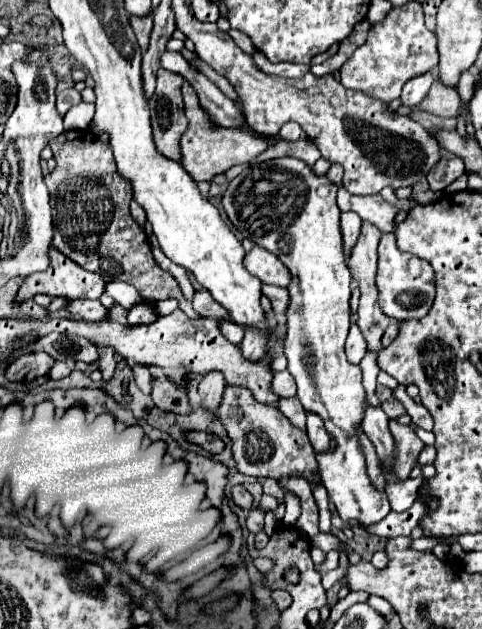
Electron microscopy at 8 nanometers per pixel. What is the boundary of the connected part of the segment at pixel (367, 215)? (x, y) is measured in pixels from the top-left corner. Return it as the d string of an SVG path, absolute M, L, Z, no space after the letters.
M340 187L338 189L338 207L340 207L340 211L358 213L364 221L374 223L384 233L392 233L396 227L398 207L386 203L380 195L358 197L358 195L348 193L344 187Z

